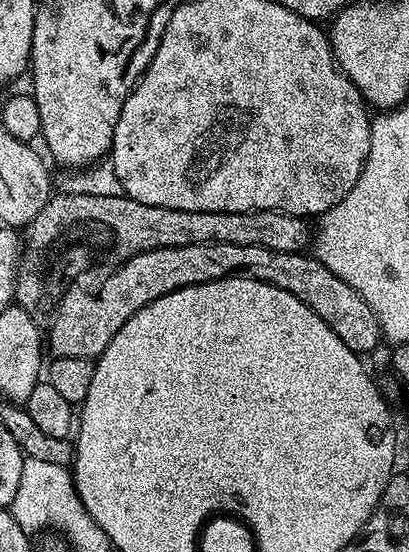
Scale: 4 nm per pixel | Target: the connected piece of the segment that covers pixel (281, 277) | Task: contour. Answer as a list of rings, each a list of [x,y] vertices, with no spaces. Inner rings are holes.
[[[211,241],[208,245],[161,247],[145,251],[123,265],[115,265],[113,271],[115,273],[109,274],[100,283],[96,293],[82,293],[78,284],[68,285],[57,312],[50,318],[51,334],[48,332],[45,337],[52,358],[97,359],[126,321],[133,319],[141,307],[153,303],[153,299],[161,299],[161,295],[169,295],[190,285],[220,281],[223,277],[252,277],[297,295],[305,307],[313,310],[334,331],[345,347],[360,355],[370,354],[384,340],[377,315],[369,311],[369,303],[365,303],[365,299],[361,299],[361,295],[357,295],[345,279],[337,279],[329,267],[306,252],[282,253],[265,247]]]

